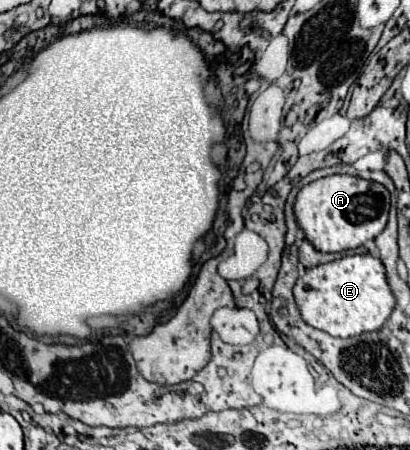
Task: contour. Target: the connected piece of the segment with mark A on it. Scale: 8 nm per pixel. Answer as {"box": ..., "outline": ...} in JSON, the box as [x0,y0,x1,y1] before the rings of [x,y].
{"box":[294,175,390,253],"outline":[[[330,175],[316,179],[300,189],[294,203],[296,221],[306,239],[322,253],[356,249],[378,237],[388,221],[390,193],[384,185],[354,175]]]}

